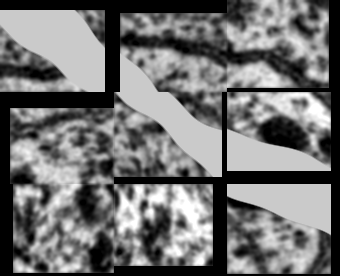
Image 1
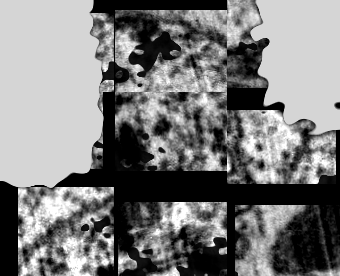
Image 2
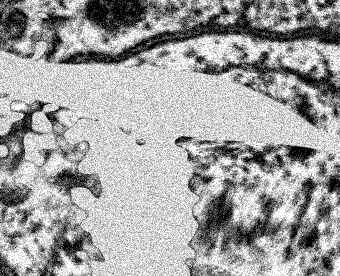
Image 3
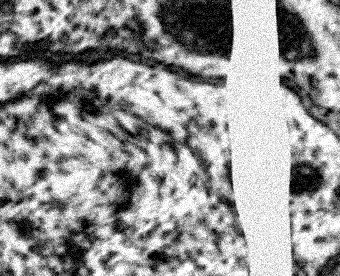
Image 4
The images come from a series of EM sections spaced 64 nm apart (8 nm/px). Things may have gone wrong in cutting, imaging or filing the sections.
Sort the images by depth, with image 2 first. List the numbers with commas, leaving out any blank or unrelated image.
2, 4, 3, 1

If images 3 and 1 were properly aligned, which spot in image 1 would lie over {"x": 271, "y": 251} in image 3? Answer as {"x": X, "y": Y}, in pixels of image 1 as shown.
{"x": 64, "y": 229}

